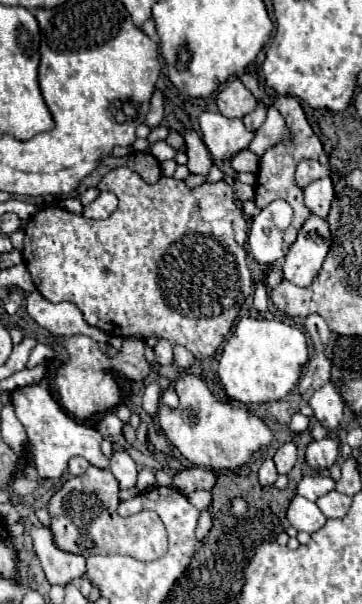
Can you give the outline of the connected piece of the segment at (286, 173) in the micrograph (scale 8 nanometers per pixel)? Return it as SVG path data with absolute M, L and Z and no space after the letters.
M278 97L278 99L274 101L274 107L276 107L276 109L280 111L280 115L284 117L284 121L286 121L286 125L290 127L294 139L292 139L292 143L288 143L288 145L276 145L276 147L268 149L268 151L260 157L260 171L258 171L258 175L256 175L256 205L258 205L258 209L262 209L262 207L270 205L272 201L282 199L282 201L286 201L286 203L294 209L294 219L292 219L290 227L288 227L286 233L284 233L284 247L288 249L288 247L296 241L296 231L302 227L302 223L304 223L306 217L310 215L310 209L304 205L302 189L296 187L296 183L294 183L294 169L296 169L296 165L305 158L318 160L323 164L329 163L329 158L328 155L324 153L324 149L322 149L320 139L314 135L312 127L308 125L306 115L304 115L304 111L302 111L302 107L300 107L300 103L298 103L296 99L292 99L292 97Z

